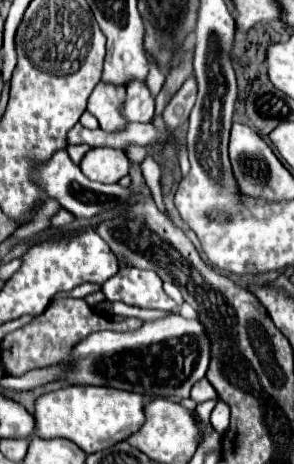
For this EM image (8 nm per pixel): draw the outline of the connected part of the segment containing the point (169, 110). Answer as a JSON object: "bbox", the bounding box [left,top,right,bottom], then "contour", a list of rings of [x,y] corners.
{"bbox":[164,77,196,129],"contour":[[[190,77],[188,81],[184,81],[184,85],[174,93],[174,99],[170,99],[170,103],[164,109],[164,121],[168,129],[178,129],[190,115],[194,101],[196,101],[196,79]]]}

